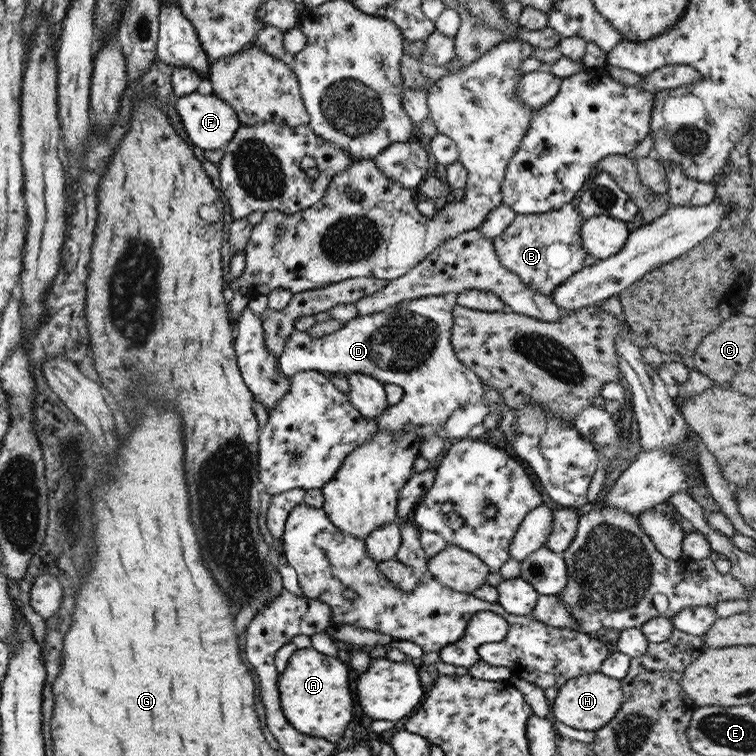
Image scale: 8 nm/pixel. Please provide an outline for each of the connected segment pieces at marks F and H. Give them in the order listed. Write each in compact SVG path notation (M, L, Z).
M191 92L191 94L176 97L175 112L181 122L179 130L183 138L193 148L197 147L202 151L222 149L241 125L233 108L213 94L201 95Z
M600 673L571 678L557 689L557 693L549 714L554 716L555 721L573 729L596 731L605 727L623 703L620 682Z

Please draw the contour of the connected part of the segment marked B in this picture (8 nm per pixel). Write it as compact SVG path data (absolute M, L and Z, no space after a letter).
M570 204L556 210L543 212L543 214L514 215L513 221L506 226L499 237L492 240L495 255L497 255L499 263L505 269L516 274L527 288L531 288L545 297L551 297L559 284L583 268L583 258L585 258L586 252L583 250L580 240L582 220L583 218Z

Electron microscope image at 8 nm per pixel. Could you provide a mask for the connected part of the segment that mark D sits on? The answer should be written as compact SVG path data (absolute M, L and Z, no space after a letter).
M428 295L401 301L385 310L357 315L339 330L315 338L308 332L293 330L287 334L277 368L283 376L301 371L322 374L359 372L369 375L383 385L397 385L402 390L398 406L390 406L377 417L376 427L388 432L411 432L426 438L435 434L439 425L457 407L467 403L483 403L489 412L500 415L497 430L512 444L517 433L513 410L503 403L489 406L483 399L482 382L475 373L455 357L450 343L453 326L451 302L443 295Z

